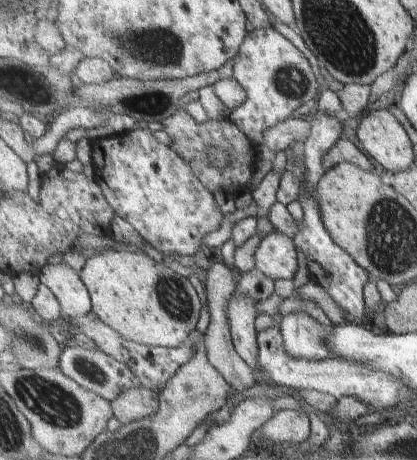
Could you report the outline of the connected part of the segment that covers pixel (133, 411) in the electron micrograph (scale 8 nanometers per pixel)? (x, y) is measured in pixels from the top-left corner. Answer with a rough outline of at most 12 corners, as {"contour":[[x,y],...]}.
{"contour":[[144,386],[111,400],[122,424],[154,416],[159,395]]}

